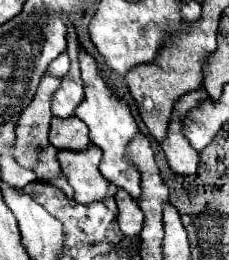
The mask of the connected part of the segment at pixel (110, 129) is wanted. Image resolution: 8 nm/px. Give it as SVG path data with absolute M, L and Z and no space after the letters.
M81 47L79 49L79 65L81 65L81 79L85 83L85 99L83 103L75 109L75 115L79 119L83 119L89 127L89 137L91 141L103 151L103 159L101 159L101 173L107 181L115 183L117 187L125 189L131 197L139 197L141 189L139 189L139 173L133 165L129 165L127 157L125 157L125 147L131 141L131 137L139 131L137 123L129 111L129 105L117 97L113 93L113 89L107 85L107 81L101 77L101 71L95 63L95 59Z

